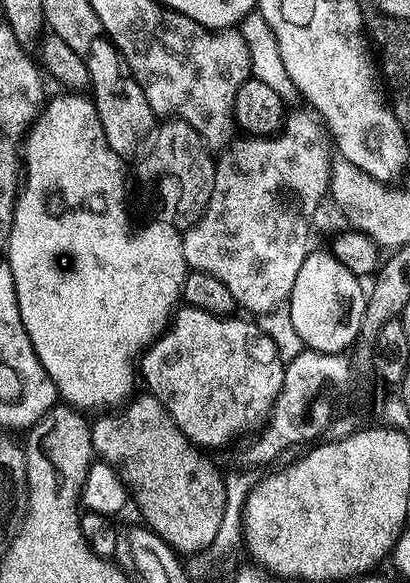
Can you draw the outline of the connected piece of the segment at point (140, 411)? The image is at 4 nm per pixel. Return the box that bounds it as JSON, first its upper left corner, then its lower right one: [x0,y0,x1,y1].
[92,395,223,554]

